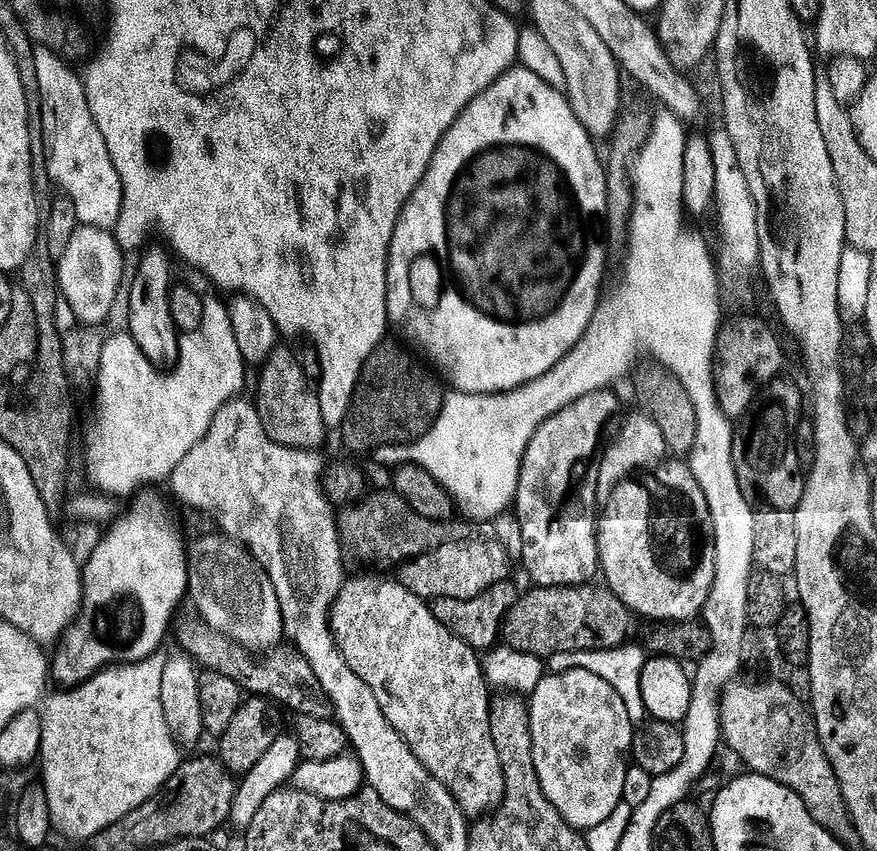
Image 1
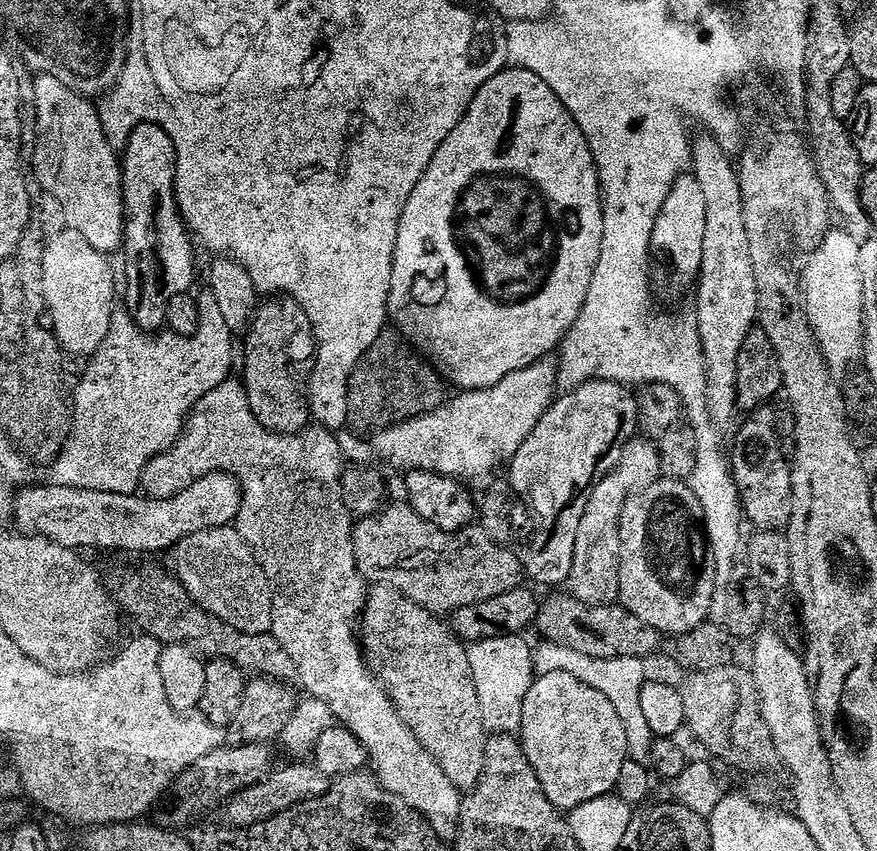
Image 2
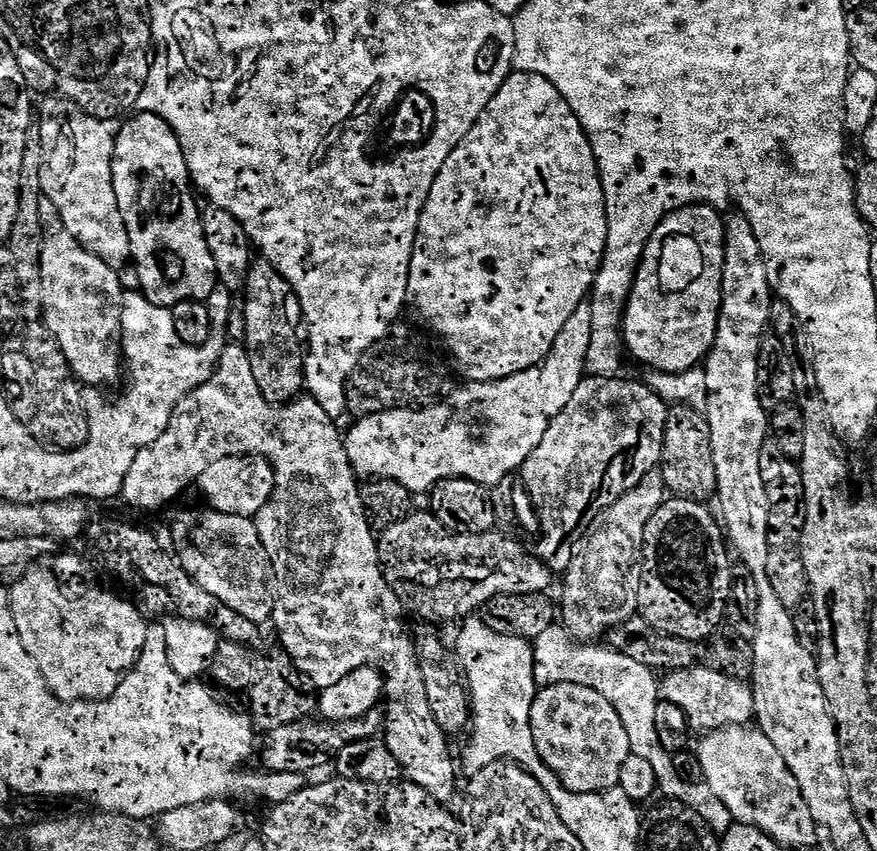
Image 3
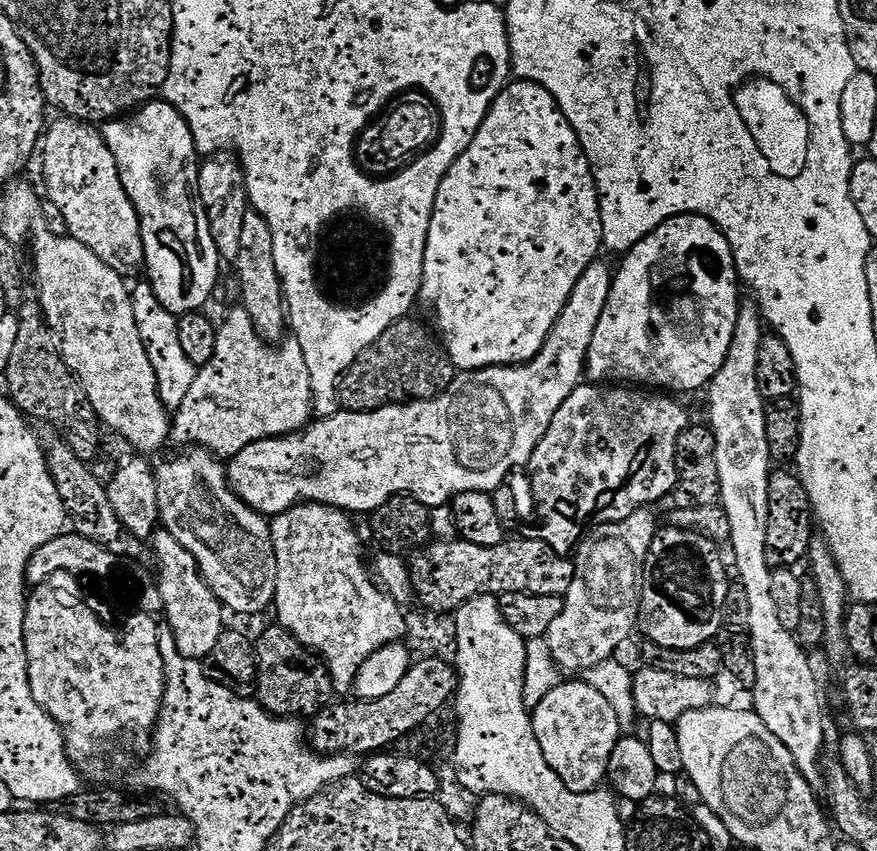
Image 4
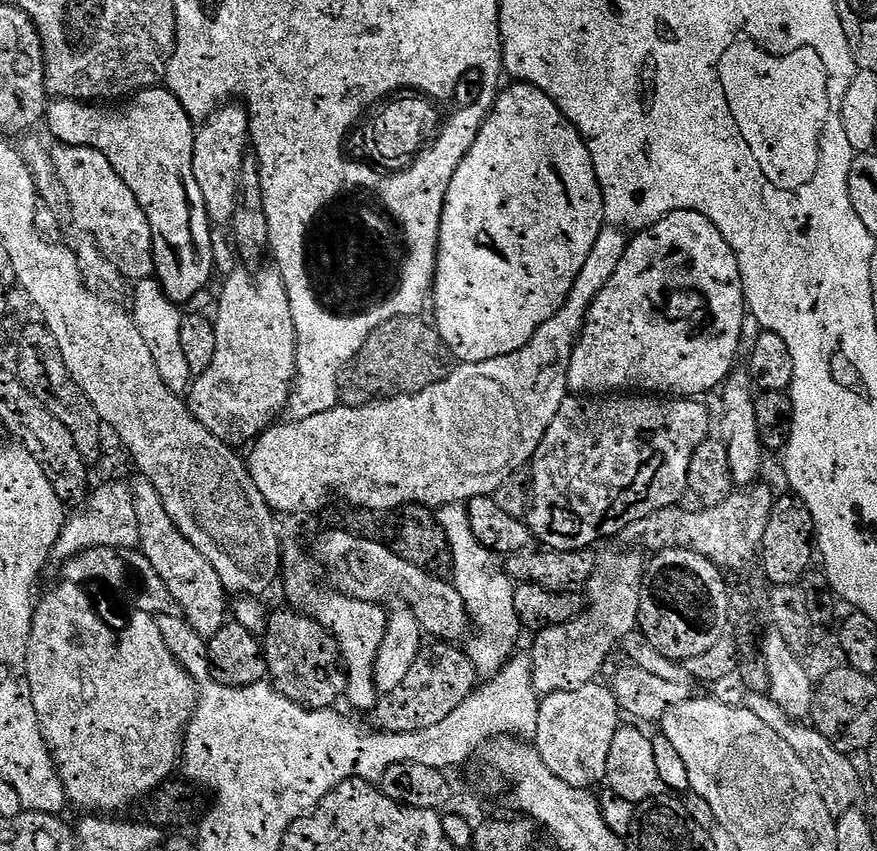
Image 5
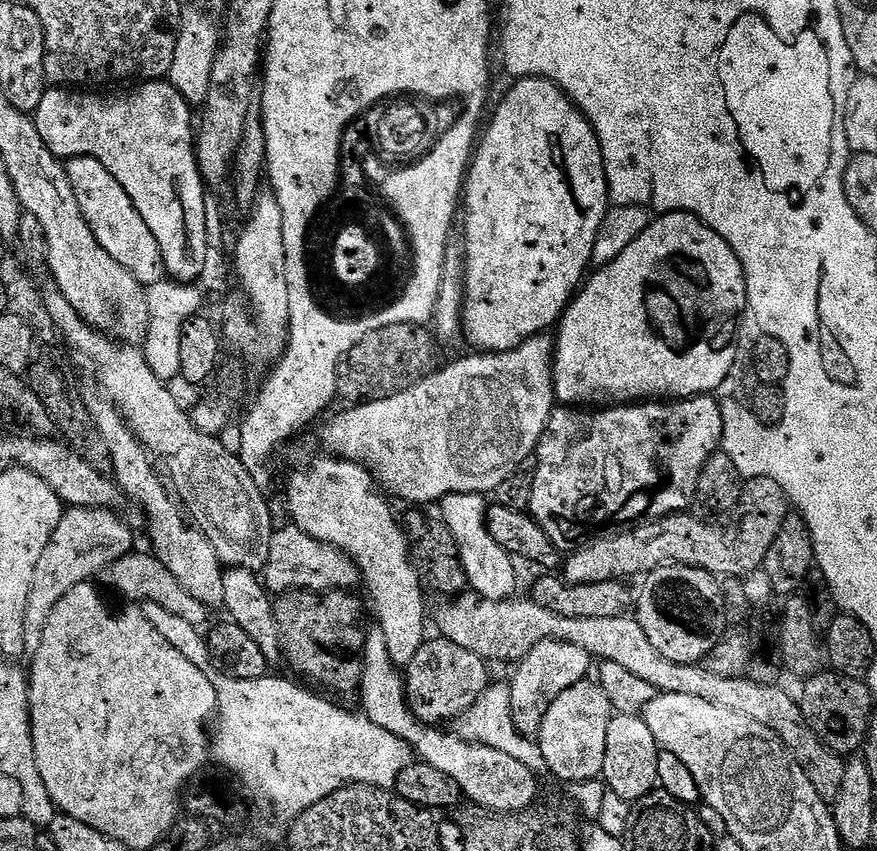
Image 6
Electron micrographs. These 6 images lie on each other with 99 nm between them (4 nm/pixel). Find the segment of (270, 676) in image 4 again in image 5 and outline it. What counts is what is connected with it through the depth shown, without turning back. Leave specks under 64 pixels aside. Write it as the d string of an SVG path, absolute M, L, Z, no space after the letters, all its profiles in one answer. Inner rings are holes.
M284 606L281 612L273 611L268 618L268 629L262 637L262 664L272 677L271 683L284 696L289 696L303 708L331 709L336 699L343 697L348 691L348 673L344 671L344 662L340 655L338 642L322 625L304 615L303 612Z

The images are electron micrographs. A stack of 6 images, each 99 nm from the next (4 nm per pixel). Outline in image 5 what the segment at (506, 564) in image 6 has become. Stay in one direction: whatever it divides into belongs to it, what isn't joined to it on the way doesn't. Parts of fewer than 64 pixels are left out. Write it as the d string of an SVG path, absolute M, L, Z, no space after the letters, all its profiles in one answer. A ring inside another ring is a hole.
M467 503L444 504L435 509L435 514L442 530L450 537L451 583L456 585L458 594L462 594L464 608L468 611L468 618L474 629L466 644L467 654L481 677L499 677L505 664L517 651L516 643L520 640L520 632L522 633L520 619L514 610L516 584L507 571L500 569L499 572L498 569L492 568L493 553L483 548L478 538L474 538L474 530L470 530Z

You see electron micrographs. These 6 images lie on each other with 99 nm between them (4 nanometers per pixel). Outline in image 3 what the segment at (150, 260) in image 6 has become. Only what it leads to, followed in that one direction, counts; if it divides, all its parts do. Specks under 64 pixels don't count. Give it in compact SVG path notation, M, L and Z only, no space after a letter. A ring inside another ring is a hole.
M63 98L53 99L53 104L48 104L44 108L44 118L39 121L42 132L42 147L46 152L45 165L42 166L42 190L43 195L50 198L50 202L54 202L54 206L60 211L61 222L63 224L63 231L68 235L74 237L83 248L88 248L96 256L102 258L102 262L106 262L111 268L120 270L123 269L123 264L126 265L131 261L132 251L130 250L130 238L128 237L128 231L126 226L122 222L122 214L118 210L118 197L114 192L114 178L112 177L112 159L116 156L116 137L113 129L111 128L109 121L99 120L94 118L90 114L86 114L77 104L72 104L69 100Z

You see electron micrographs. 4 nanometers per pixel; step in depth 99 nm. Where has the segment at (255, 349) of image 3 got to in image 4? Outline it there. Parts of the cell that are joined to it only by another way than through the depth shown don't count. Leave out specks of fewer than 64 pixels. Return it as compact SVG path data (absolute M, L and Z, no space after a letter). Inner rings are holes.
M248 210L243 219L234 267L236 282L241 284L240 304L246 310L246 314L252 316L254 330L264 340L279 341L285 335L284 330L286 332L284 292L280 285L278 270L274 266L274 238L270 234L270 226L266 226L266 218L259 216L255 210Z

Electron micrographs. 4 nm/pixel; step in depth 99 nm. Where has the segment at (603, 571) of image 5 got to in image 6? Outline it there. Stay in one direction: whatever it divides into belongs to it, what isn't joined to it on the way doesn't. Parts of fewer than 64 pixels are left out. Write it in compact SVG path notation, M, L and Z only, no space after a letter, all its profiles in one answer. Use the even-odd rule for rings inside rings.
M560 640L540 642L534 646L530 654L519 661L518 670L515 672L513 680L510 680L509 692L511 694L512 716L521 735L534 734L536 736L541 733L544 717L548 715L548 708L553 704L555 698L558 698L558 695L562 694L563 690L568 690L570 686L583 683L587 679L586 674L589 672L591 664L594 664L594 660L588 651Z

